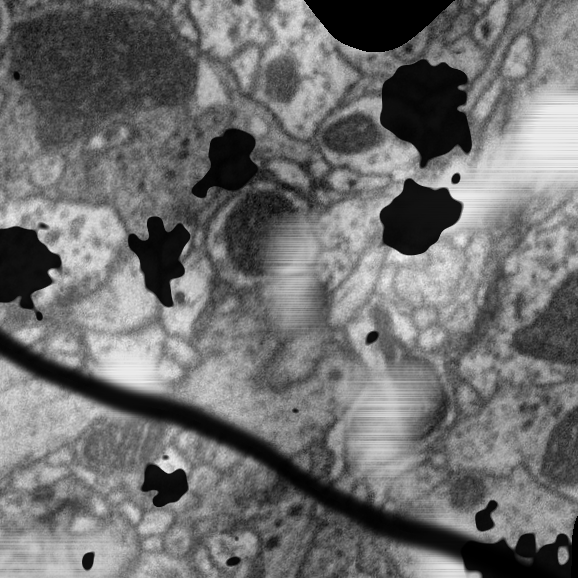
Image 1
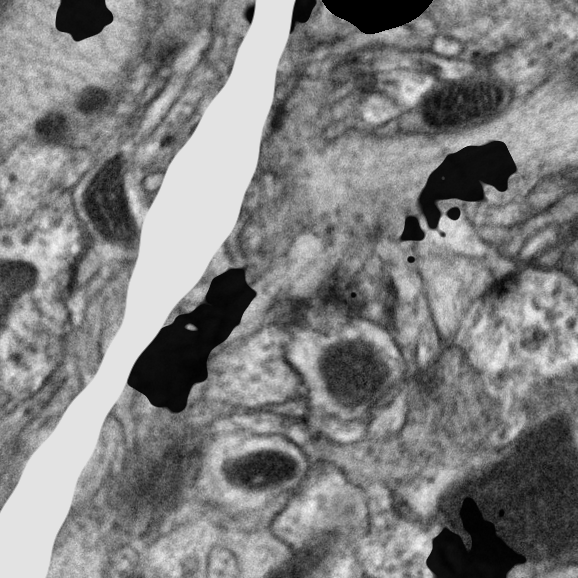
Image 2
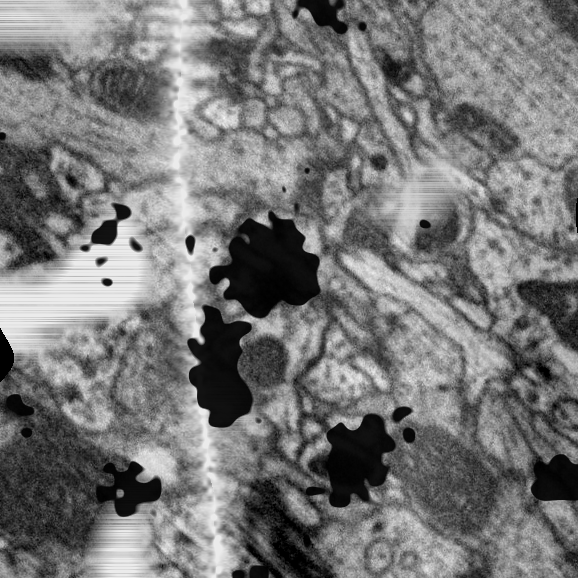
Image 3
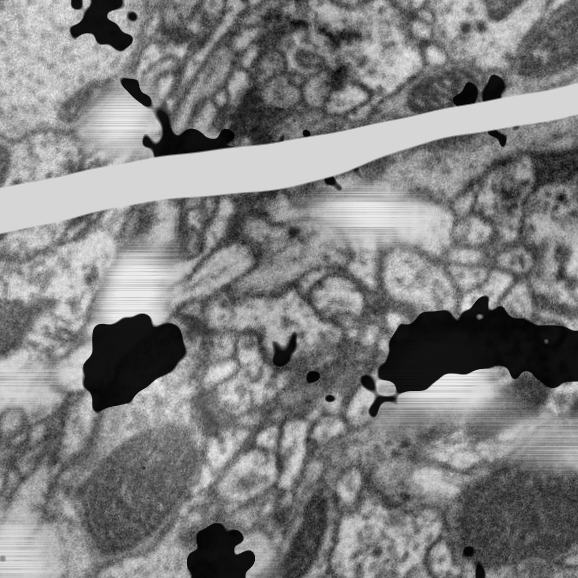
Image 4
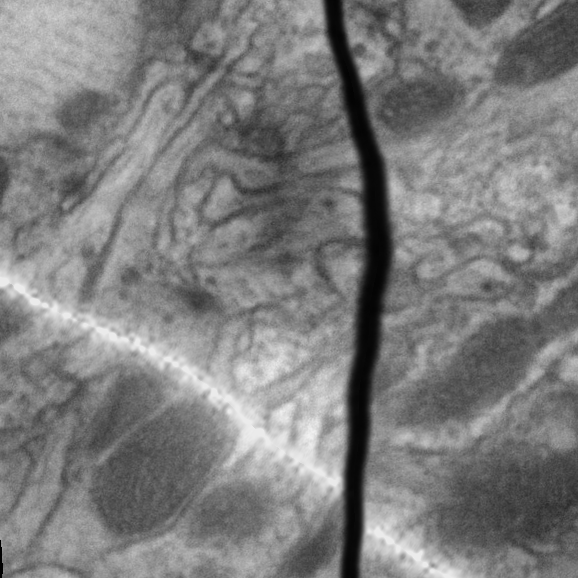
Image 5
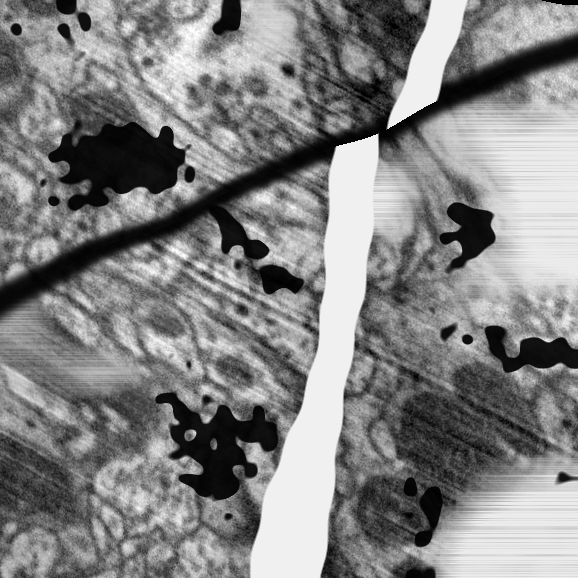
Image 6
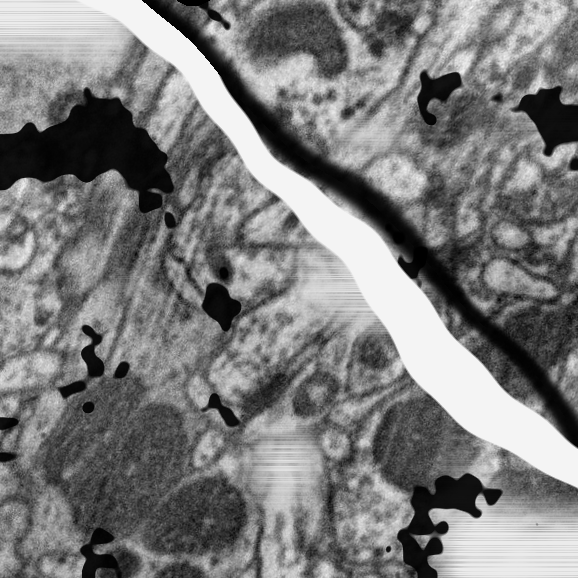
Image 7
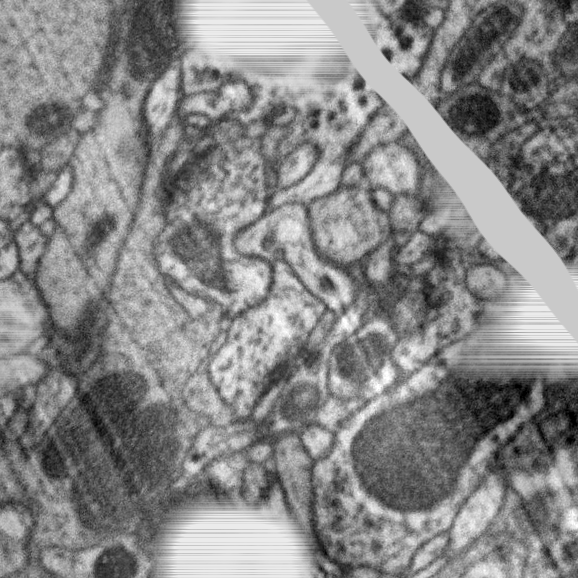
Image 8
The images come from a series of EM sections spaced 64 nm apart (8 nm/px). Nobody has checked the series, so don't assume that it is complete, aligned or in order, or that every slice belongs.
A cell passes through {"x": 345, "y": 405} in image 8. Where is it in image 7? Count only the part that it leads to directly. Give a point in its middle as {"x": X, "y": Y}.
{"x": 344, "y": 413}

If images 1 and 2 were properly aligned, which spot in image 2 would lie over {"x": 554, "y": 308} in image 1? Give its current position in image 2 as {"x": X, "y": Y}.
{"x": 2, "y": 314}

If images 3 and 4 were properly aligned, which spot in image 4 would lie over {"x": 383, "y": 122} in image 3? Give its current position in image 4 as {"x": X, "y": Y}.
{"x": 189, "y": 88}

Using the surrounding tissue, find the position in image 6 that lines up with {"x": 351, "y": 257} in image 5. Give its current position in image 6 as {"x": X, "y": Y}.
{"x": 213, "y": 235}

